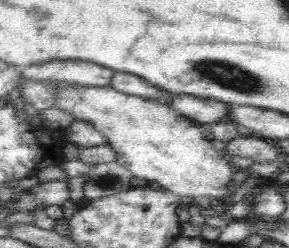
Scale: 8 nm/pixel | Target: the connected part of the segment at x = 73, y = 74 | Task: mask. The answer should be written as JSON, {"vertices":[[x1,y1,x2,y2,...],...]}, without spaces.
{"vertices":[[56,60,19,68,21,78,46,82,46,80,62,80,63,82,74,82,81,86,106,87,116,73,108,68,92,64,92,62]]}

